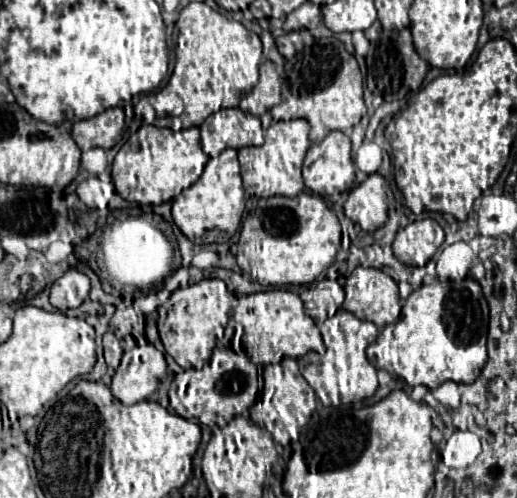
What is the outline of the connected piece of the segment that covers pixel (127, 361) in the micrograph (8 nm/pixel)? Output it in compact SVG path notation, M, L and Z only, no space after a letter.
M134 309L137 314L138 320L134 323L133 328L131 329L131 334L127 334L124 337L120 338L116 336L121 341L121 346L123 348L123 358L121 358L121 364L119 368L115 370L115 376L113 376L113 384L111 384L110 389L113 392L113 396L117 400L121 400L123 404L135 404L135 402L141 402L145 398L149 398L157 386L159 386L159 380L165 376L165 370L167 370L167 364L165 364L165 356L151 344L145 336L145 326L146 326L146 317L144 313L138 312Z

